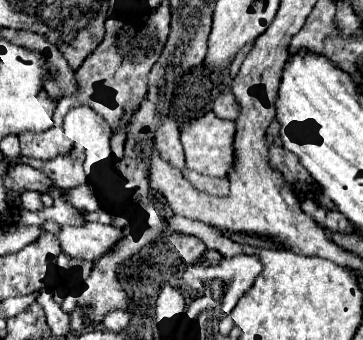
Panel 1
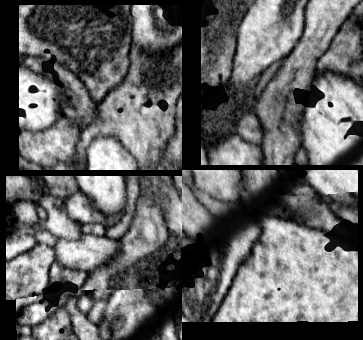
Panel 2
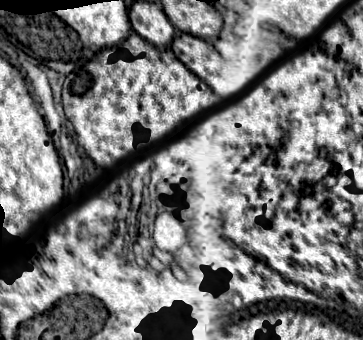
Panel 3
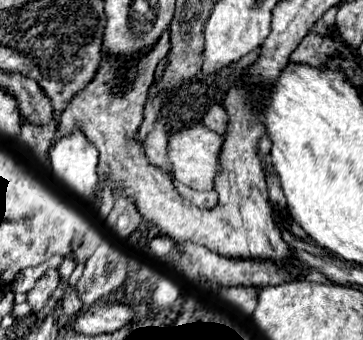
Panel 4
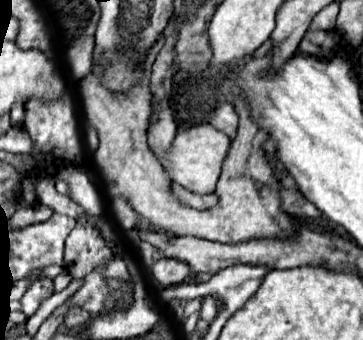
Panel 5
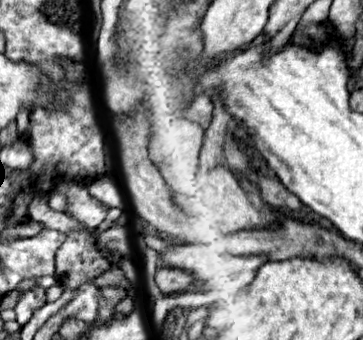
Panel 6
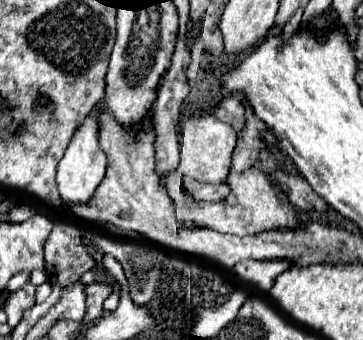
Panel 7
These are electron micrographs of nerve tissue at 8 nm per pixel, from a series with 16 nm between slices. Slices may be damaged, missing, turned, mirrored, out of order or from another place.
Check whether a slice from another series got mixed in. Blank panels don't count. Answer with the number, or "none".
3

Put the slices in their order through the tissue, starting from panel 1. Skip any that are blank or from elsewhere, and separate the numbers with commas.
1, 2, 4, 5, 6, 7

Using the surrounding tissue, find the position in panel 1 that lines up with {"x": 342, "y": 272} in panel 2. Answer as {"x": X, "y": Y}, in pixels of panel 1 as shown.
{"x": 334, "y": 295}

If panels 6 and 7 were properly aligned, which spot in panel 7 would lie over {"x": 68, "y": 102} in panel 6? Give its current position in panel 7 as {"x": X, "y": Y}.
{"x": 27, "y": 133}

